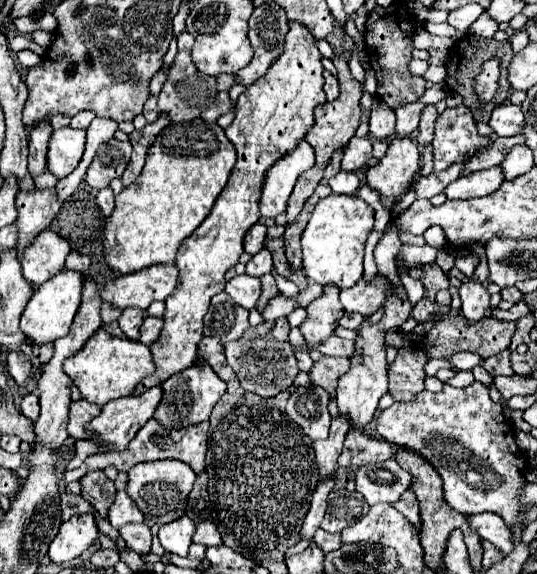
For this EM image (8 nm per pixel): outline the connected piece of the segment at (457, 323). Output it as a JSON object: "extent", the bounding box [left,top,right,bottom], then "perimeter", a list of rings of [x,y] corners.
{"extent":[420,314,516,360],"perimeter":[[[456,314],[456,316],[444,316],[422,340],[420,340],[420,348],[432,356],[432,358],[448,358],[450,354],[454,352],[462,352],[462,350],[468,350],[468,352],[474,352],[478,356],[482,356],[484,360],[502,352],[504,348],[510,346],[510,340],[514,336],[514,328],[516,328],[516,322],[502,322],[502,320],[496,320],[492,316],[476,322],[476,324],[466,324],[466,318],[462,314]]]}

